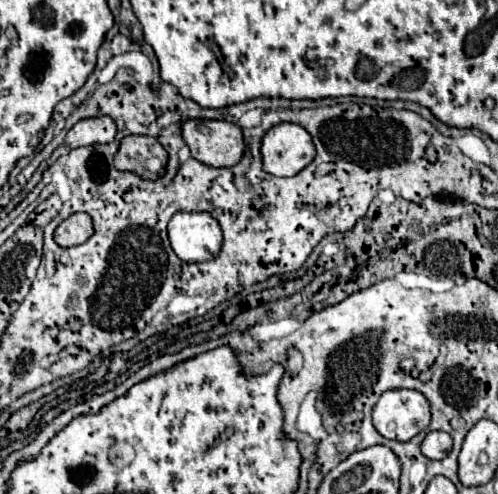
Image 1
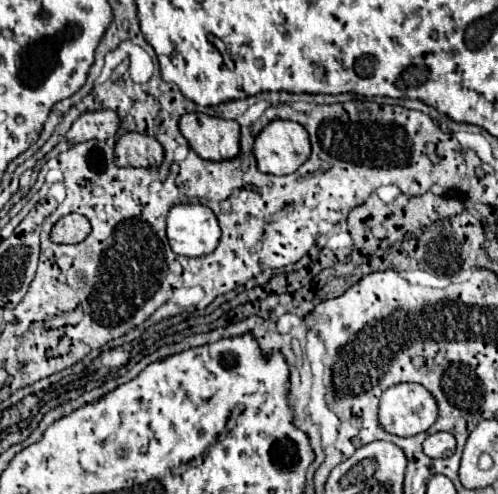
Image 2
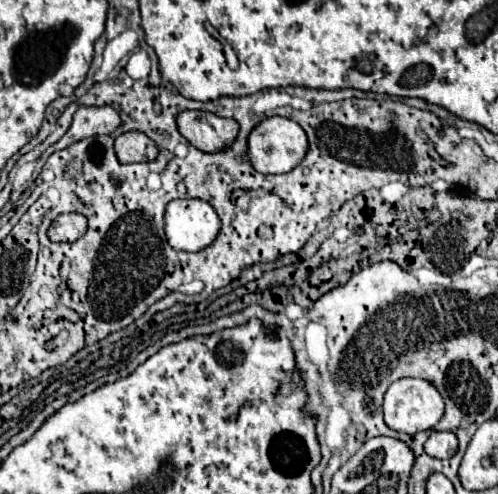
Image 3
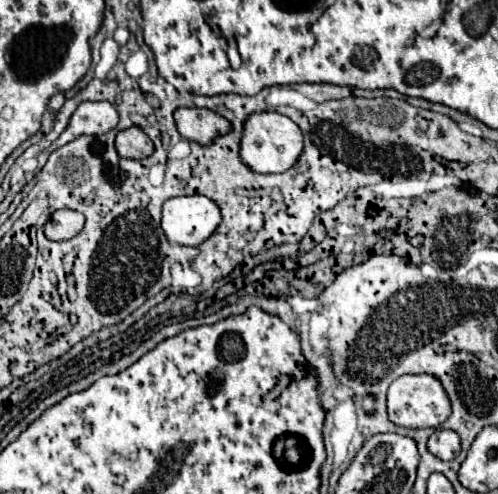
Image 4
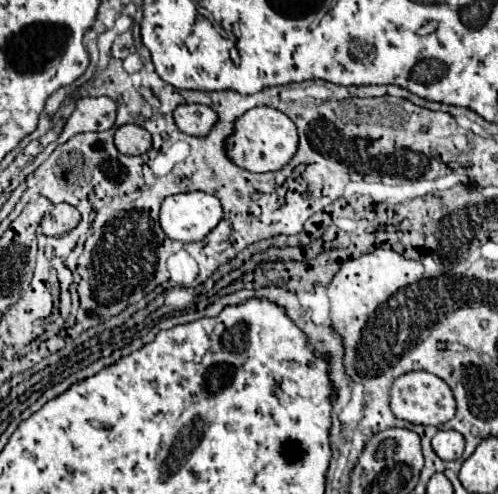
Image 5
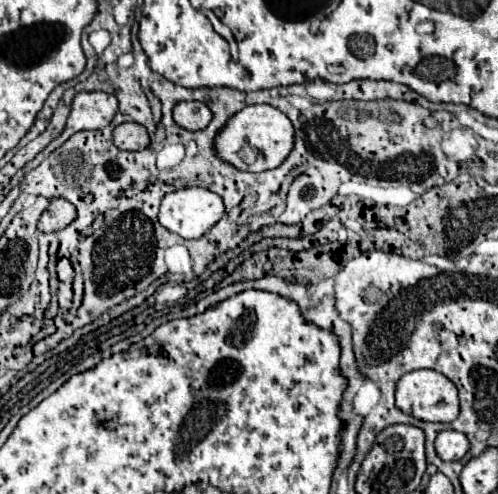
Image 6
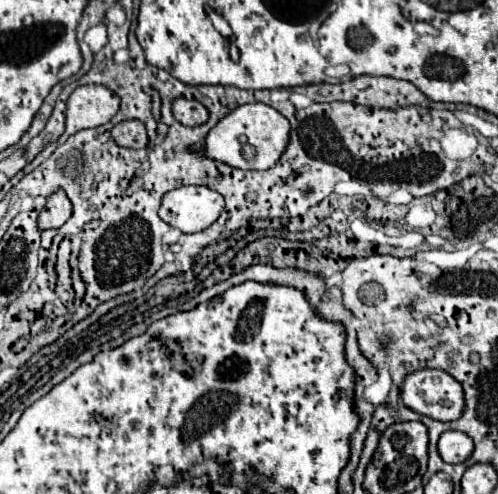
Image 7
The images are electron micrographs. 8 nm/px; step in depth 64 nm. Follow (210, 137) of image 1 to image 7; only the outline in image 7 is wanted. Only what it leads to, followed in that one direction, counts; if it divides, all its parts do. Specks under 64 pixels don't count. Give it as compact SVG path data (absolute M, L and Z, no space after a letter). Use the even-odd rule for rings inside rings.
M178 98L172 104L172 112L174 118L184 124L184 126L202 126L208 122L208 110L198 102L198 100L186 100L186 98Z

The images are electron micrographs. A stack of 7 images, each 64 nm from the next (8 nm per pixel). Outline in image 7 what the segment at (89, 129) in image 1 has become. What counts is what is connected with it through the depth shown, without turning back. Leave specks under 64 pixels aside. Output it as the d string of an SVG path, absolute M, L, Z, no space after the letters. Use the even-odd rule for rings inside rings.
M90 84L90 86L76 88L72 92L72 96L68 98L68 112L66 112L66 130L64 130L64 134L56 142L52 142L24 172L30 172L32 168L36 168L48 154L54 152L54 148L58 144L66 142L66 138L76 134L78 130L98 128L98 126L110 122L110 118L118 112L118 106L120 106L118 94L114 94L106 86Z

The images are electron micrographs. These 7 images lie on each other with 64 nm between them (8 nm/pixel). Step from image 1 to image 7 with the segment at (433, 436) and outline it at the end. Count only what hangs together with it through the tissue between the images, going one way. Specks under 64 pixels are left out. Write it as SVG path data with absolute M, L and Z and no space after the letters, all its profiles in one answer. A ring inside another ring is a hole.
M456 430L444 432L438 440L438 452L440 452L442 460L448 464L464 462L472 454L472 448L474 448L472 438L464 432L456 432Z

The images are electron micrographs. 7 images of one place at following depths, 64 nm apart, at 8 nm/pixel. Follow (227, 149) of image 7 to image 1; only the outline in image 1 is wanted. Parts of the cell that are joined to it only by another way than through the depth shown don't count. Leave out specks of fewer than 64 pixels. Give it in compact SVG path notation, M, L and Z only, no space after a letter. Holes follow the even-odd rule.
M278 124L262 140L264 170L272 176L290 178L302 172L316 156L312 136L298 124Z

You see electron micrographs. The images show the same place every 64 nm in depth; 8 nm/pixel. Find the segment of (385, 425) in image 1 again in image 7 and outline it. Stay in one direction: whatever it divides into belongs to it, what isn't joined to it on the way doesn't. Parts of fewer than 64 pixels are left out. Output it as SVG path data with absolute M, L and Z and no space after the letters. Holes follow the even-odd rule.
M416 370L412 374L408 374L400 386L400 400L406 408L428 416L432 420L440 420L440 422L452 422L458 420L464 412L464 392L460 388L460 384L456 380L452 380L452 376L448 376L448 372L444 370Z

